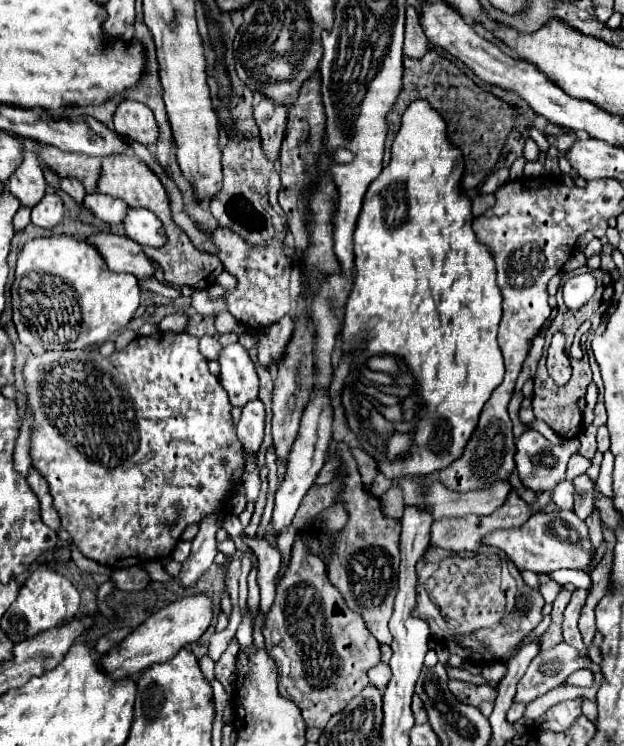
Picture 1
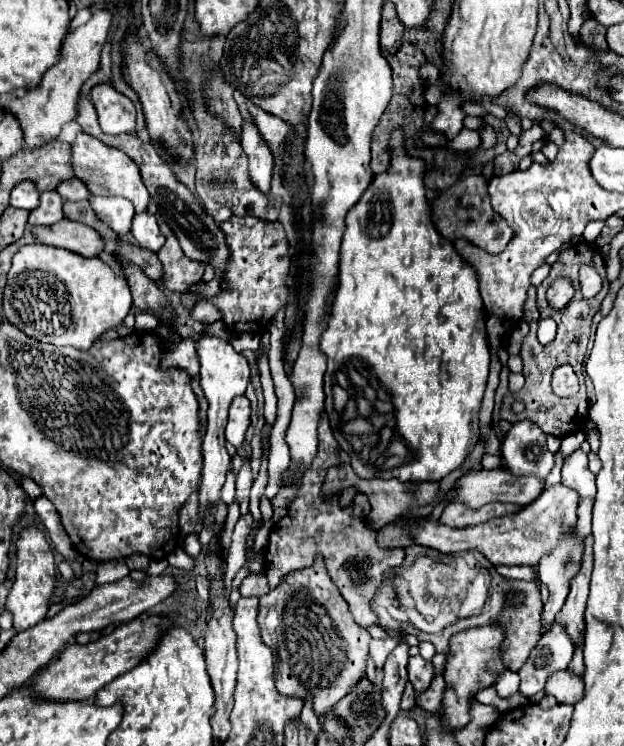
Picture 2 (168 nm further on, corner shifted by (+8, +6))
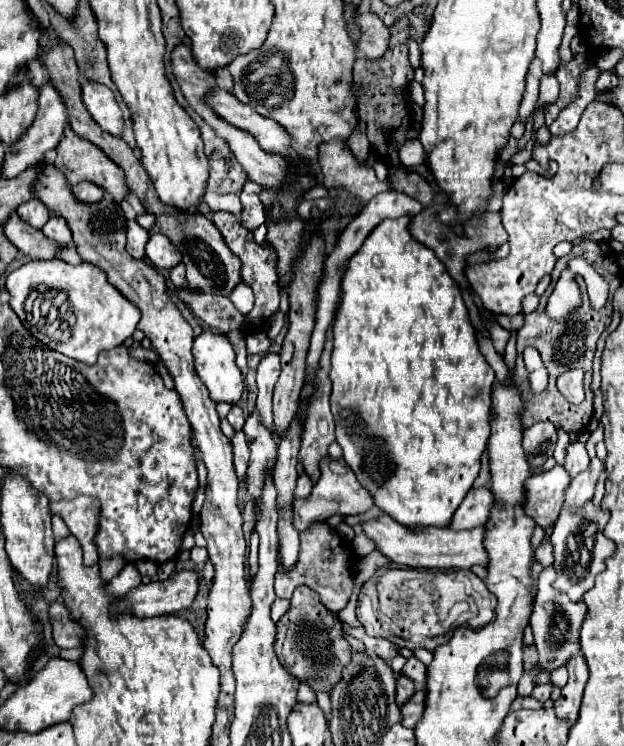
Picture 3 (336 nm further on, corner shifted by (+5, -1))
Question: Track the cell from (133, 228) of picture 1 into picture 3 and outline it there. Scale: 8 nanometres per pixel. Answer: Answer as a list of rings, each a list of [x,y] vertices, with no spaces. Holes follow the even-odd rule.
[[[160,234],[150,236],[146,244],[146,256],[158,270],[170,270],[182,262],[182,254],[176,250],[176,246]]]

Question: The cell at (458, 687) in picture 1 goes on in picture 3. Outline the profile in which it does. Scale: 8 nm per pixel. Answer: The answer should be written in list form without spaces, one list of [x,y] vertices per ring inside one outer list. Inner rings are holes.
[[[416,692],[410,696],[410,700],[400,708],[402,712],[402,726],[406,728],[414,728],[414,724],[420,720],[422,712],[424,712],[424,692]]]

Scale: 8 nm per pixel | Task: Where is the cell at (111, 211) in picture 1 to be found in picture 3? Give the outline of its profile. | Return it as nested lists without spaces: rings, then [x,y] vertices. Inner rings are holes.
[[[128,220],[128,252],[136,258],[136,260],[144,260],[146,258],[146,242],[150,238],[148,230],[144,230],[142,226],[138,226],[136,220]]]

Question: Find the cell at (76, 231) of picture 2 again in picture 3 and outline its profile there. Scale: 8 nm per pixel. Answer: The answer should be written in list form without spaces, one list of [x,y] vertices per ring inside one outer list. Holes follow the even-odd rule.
[[[16,212],[8,216],[2,228],[6,238],[30,260],[50,260],[56,256],[56,252],[60,252],[60,248],[56,244],[50,244],[50,240],[46,240],[40,230],[24,224]]]

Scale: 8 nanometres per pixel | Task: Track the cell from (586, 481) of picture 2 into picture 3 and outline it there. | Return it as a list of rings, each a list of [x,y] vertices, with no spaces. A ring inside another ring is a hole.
[[[572,440],[566,448],[564,468],[570,472],[570,476],[578,476],[580,472],[586,470],[588,464],[590,464],[590,456],[586,452],[586,446],[580,440]]]

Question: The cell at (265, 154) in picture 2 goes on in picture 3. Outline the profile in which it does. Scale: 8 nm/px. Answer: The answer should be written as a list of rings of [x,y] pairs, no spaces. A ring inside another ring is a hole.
[[[250,180],[244,184],[244,190],[240,194],[242,202],[242,214],[240,214],[240,224],[248,230],[254,232],[260,224],[264,224],[264,206],[258,198],[262,188],[258,184],[250,184]]]

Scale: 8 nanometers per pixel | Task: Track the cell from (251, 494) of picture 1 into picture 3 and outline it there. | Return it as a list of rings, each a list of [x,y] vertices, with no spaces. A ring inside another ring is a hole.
[[[234,404],[232,410],[228,412],[228,422],[232,424],[234,430],[242,430],[242,426],[244,426],[244,414],[242,414],[242,410],[240,410],[236,404]]]

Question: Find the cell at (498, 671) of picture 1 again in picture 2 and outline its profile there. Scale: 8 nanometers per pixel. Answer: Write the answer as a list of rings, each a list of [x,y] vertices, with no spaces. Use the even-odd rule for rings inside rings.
[[[503,671],[503,673],[497,673],[497,679],[495,679],[495,689],[499,693],[499,697],[503,699],[509,699],[511,695],[515,695],[519,691],[519,675],[513,673],[513,671]]]

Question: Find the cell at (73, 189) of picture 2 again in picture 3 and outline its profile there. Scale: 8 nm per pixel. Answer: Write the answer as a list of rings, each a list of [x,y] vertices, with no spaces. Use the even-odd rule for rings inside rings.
[[[80,182],[72,188],[74,188],[74,196],[78,196],[78,200],[86,200],[90,204],[102,200],[102,196],[104,196],[104,190],[98,188],[96,184],[90,184],[90,182]]]

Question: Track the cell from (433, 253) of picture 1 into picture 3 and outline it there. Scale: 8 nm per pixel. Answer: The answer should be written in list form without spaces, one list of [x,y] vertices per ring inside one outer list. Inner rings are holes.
[[[410,218],[384,220],[378,228],[374,228],[374,232],[366,238],[362,248],[350,258],[348,268],[342,276],[342,300],[340,300],[340,310],[338,310],[338,316],[334,322],[330,404],[332,404],[332,414],[336,418],[336,442],[342,448],[342,456],[344,456],[346,464],[354,470],[358,482],[374,496],[374,506],[378,506],[384,514],[388,514],[398,524],[404,524],[408,528],[426,528],[426,526],[448,528],[452,514],[456,512],[456,508],[460,506],[460,502],[464,500],[466,492],[472,488],[472,482],[476,480],[476,476],[480,472],[480,458],[482,458],[482,452],[486,450],[486,442],[488,442],[488,434],[490,434],[488,432],[490,388],[492,388],[496,376],[494,376],[494,370],[490,368],[490,364],[484,360],[484,356],[478,350],[476,334],[470,324],[470,316],[464,306],[460,288],[450,278],[444,264],[434,256],[434,252],[430,252],[430,248],[414,242],[410,232],[406,232],[408,222],[410,222]],[[374,456],[378,456],[378,460],[386,460],[386,464],[382,464],[382,468],[386,468],[386,476],[382,476],[382,480],[374,480],[374,476],[370,476],[370,468],[366,468],[366,464],[370,464],[370,460],[374,460]]]

